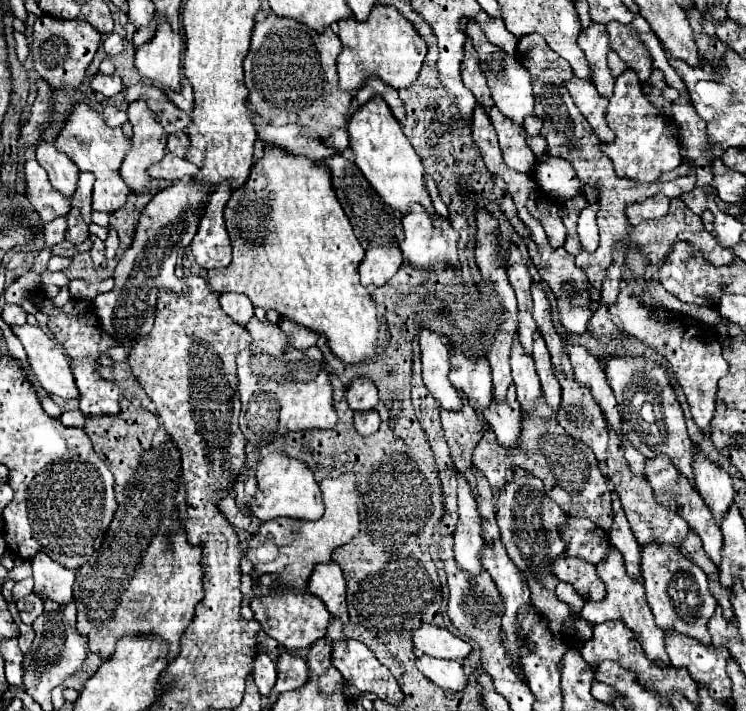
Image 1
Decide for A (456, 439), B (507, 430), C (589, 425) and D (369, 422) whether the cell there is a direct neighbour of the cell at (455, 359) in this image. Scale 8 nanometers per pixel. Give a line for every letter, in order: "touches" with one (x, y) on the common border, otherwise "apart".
A: touches (471, 404)
B: touches (486, 407)
C: apart
D: apart

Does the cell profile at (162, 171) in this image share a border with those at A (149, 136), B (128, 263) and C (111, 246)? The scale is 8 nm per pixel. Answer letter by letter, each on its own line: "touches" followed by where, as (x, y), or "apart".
A: touches (153, 164)
B: touches (179, 180)
C: apart

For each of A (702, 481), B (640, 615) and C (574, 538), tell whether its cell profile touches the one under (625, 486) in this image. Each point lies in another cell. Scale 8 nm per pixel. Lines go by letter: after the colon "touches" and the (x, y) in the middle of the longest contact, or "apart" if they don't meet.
A: apart
B: apart
C: apart

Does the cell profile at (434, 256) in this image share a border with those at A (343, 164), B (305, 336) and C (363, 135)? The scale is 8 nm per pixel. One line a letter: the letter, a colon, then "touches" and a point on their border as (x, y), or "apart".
A: touches (401, 238)
B: apart
C: touches (419, 205)

